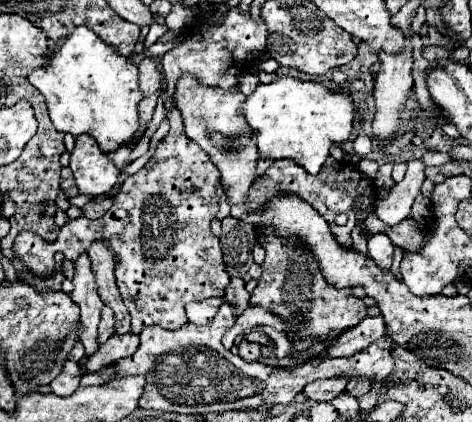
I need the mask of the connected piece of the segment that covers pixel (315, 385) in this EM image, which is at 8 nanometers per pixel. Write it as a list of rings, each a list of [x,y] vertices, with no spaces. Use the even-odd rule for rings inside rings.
[[[317,379],[317,381],[309,383],[303,389],[303,393],[315,401],[331,401],[339,393],[345,391],[345,385],[347,385],[347,379]]]

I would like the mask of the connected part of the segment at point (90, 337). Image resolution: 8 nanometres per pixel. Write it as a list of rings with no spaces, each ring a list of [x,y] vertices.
[[[79,255],[73,269],[73,293],[71,299],[81,307],[81,323],[85,331],[81,333],[81,343],[85,345],[85,353],[93,353],[97,345],[97,325],[101,321],[103,299],[95,291],[95,273],[91,271],[89,255]]]

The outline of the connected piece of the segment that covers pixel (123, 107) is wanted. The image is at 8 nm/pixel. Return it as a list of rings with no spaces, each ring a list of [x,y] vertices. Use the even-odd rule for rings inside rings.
[[[83,25],[75,27],[61,39],[61,45],[45,53],[43,67],[31,71],[29,81],[45,97],[51,123],[57,131],[75,137],[87,133],[99,143],[103,153],[127,143],[139,127],[137,103],[141,93],[137,89],[137,67]]]

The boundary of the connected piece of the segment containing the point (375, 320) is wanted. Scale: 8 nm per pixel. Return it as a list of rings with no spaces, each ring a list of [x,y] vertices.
[[[365,317],[359,327],[353,327],[351,331],[339,335],[339,339],[327,349],[327,359],[333,357],[347,357],[357,351],[363,351],[367,345],[377,341],[385,335],[385,323],[383,317]]]

